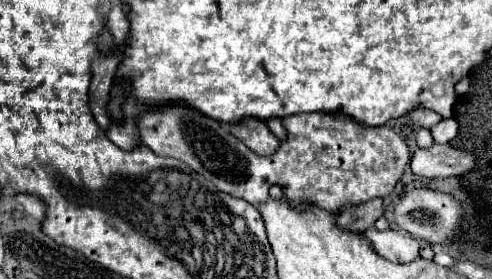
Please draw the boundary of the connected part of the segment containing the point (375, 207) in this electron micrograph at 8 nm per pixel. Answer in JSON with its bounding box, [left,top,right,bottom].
[338,199,384,231]

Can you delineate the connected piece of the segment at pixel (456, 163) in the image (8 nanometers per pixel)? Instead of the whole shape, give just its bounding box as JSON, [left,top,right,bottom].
[410,143,476,177]

